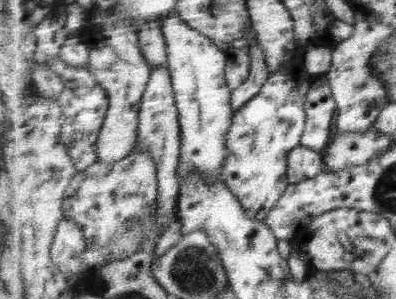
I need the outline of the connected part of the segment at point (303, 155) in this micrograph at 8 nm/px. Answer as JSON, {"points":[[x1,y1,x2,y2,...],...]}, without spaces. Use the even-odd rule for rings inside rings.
{"points":[[297,147,291,155,289,155,290,169,288,178,292,184,298,184,317,177,325,170,324,153,319,153,315,149,309,147]]}

